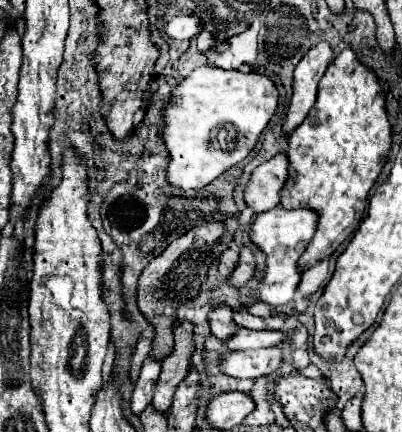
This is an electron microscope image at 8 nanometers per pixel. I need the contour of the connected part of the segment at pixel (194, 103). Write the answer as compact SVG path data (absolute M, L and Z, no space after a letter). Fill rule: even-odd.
M218 66L196 68L186 76L174 90L170 104L164 110L164 128L160 130L166 148L170 152L168 182L182 190L198 190L210 184L228 168L242 162L258 142L262 130L268 126L278 108L278 88L276 84L260 72L240 72L240 70L222 70Z

